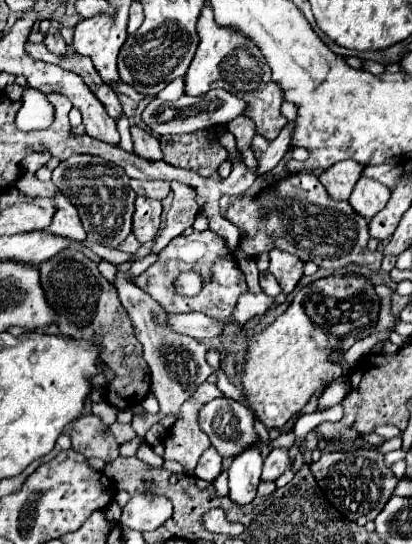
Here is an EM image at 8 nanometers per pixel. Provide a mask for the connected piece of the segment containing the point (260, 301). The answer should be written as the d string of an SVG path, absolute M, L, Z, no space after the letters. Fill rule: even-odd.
M245 293L243 297L239 297L239 303L235 307L235 313L233 313L233 321L239 323L239 325L245 325L251 317L255 315L263 315L273 301L277 303L284 303L286 300L286 295L283 293L277 295L275 299L265 295L265 293L259 293L259 295L253 295L253 293Z

